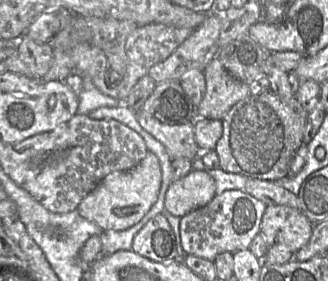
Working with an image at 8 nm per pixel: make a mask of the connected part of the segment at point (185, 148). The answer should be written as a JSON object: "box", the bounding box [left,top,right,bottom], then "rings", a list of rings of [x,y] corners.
{"box":[135,110,201,161],"rings":[[[142,110],[135,113],[141,127],[165,147],[172,161],[178,158],[195,161],[201,155],[195,141],[193,122],[170,125],[160,122]]]}

